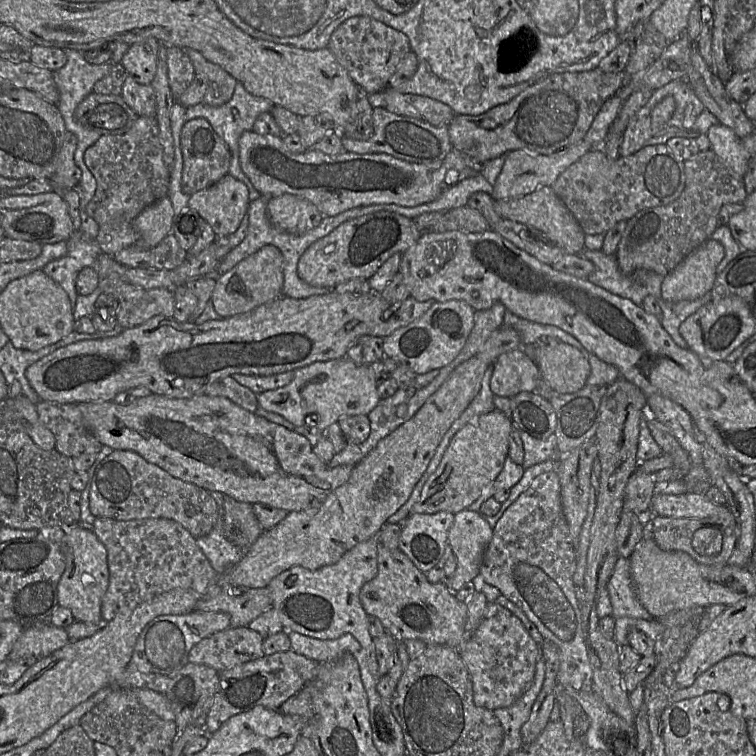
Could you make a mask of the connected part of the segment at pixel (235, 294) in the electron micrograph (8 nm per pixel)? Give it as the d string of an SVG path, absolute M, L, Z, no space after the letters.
M266 245L227 273L219 275L211 297L215 311L221 317L228 318L247 313L283 296L283 263L282 252L276 246Z

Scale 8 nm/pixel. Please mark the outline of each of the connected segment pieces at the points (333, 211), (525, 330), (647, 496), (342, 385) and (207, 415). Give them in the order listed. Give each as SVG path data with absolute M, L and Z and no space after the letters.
M253 130L244 131L239 138L239 162L242 171L249 178L254 189L256 189L262 196L269 196L270 198L274 198L285 194L291 194L303 198L305 200L308 200L312 204L314 204L324 217L336 216L344 211L356 207L368 206L374 204L397 204L404 207L413 207L427 202L431 202L435 200L445 190L445 188L447 188L445 187L445 178L447 177L447 174L450 170L461 171L467 167L474 165L470 157L468 157L464 152L457 150L455 148L453 148L447 154L447 156L439 165L424 165L419 163L413 163L413 162L396 158L394 156L385 153L357 154L354 152L344 151L343 153L338 155L329 155L317 149L309 149L306 150L304 153L297 154L287 149L283 141L283 136L274 136L269 134L263 135L263 134L256 133Z
M506 309L503 325L515 329L521 339L523 347L532 347L537 345L538 340L542 336L552 336L558 338L560 341L569 344L585 356L590 353L582 346L582 344L574 338L571 334L563 331L562 329L547 324L539 324L520 318Z
M635 470L629 477L624 490L623 510L641 515L649 507L654 495L654 478L652 473Z
M348 358L329 361L317 361L294 371L293 380L286 386L268 390L257 395L258 405L263 409L277 413L298 426L313 425L325 432L330 425L345 416L368 415L379 403L378 386L371 376L370 365L357 365Z
M152 393L126 405L115 401L78 405L86 427L103 446L134 451L176 478L240 502L263 503L289 513L316 510L332 491L348 480L354 468L351 465L329 467L314 453L306 437L268 421L223 396L200 394L191 398L169 398Z

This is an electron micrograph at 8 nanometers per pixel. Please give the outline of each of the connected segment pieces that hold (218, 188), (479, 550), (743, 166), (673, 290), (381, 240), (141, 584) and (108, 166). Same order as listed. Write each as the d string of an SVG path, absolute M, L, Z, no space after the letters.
M227 174L213 185L191 195L188 207L207 221L220 237L238 230L248 213L250 202L247 186Z
M464 509L455 514L448 532L448 544L456 557L456 570L450 580L452 592L460 590L480 574L484 552L493 529L478 511Z
M717 123L708 129L707 136L711 149L721 161L735 173L744 177L752 157L746 152L741 139L735 132L728 126Z
M706 240L664 276L662 299L679 302L702 297L712 289L717 265L724 255L724 247L719 241Z
M378 211L346 221L304 252L297 266L298 276L311 286L331 289L351 279L369 279L389 257L403 254L422 234L413 219L394 212Z
M96 517L94 533L107 550L109 586L101 604L101 616L111 621L117 615L131 612L141 603L161 593L182 588L191 589L205 595L209 586L216 583L216 571L198 547L196 539L179 523L166 518L147 518L137 520L114 520Z
M139 116L126 133L101 136L85 151L84 160L97 182L96 193L87 204L86 213L99 226L115 218L133 224L145 208L168 196L171 171L163 160L156 117Z

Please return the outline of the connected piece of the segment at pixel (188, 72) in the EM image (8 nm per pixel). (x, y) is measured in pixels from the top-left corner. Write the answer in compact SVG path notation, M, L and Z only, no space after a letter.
M171 45L167 46L167 67L170 89L178 101L196 76L195 68L185 49Z

